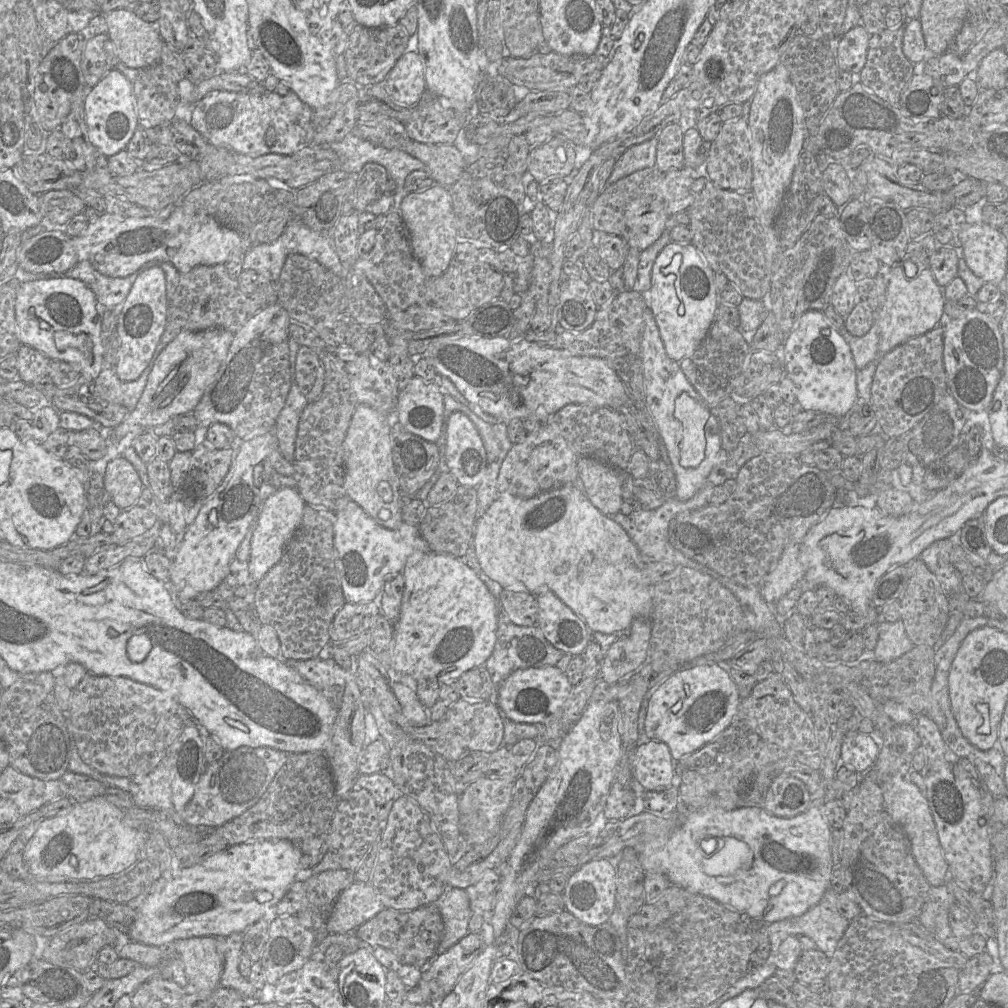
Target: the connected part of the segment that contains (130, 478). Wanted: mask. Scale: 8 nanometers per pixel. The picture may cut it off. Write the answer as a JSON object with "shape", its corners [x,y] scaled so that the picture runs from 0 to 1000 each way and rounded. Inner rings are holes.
{"shape":[[[116,453],[104,463],[102,483],[110,496],[122,506],[136,499],[143,481],[133,462],[123,453]]]}

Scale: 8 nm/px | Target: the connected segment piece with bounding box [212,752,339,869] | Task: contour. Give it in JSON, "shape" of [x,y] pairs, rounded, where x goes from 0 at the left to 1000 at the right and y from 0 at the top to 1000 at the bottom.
{"shape":[[[290,747],[253,799],[210,824],[223,831],[227,839],[249,833],[285,833],[299,845],[299,862],[309,862],[325,845],[328,816],[335,794],[322,747]]]}

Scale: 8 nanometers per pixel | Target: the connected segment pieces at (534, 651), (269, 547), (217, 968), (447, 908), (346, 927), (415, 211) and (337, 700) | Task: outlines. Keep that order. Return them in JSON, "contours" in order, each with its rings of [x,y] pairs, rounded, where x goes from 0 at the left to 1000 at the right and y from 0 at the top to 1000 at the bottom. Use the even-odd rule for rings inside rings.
{"contours":[[[[467,541],[464,544],[462,550],[455,555],[468,565],[470,565],[470,567],[479,576],[493,597],[494,622],[492,638],[488,649],[480,660],[485,667],[490,679],[493,682],[496,681],[497,678],[508,667],[514,664],[551,661],[560,648],[542,635],[533,619],[529,621],[515,621],[506,615],[504,609],[499,605],[496,599],[496,589],[499,585],[499,582],[494,577],[484,572],[478,565],[470,542]]],[[[289,483],[274,485],[261,497],[251,526],[246,556],[247,568],[251,577],[256,578],[279,555],[286,538],[299,518],[303,500],[296,486]]],[[[211,929],[177,932],[172,937],[174,948],[182,955],[187,978],[192,984],[208,984],[218,978],[222,951]]],[[[444,880],[430,898],[436,903],[440,916],[435,938],[435,945],[439,945],[465,926],[464,916],[468,909],[466,891],[461,882]]],[[[352,874],[333,892],[323,923],[327,927],[349,926],[382,901],[367,876]]],[[[432,182],[420,189],[405,191],[398,201],[397,212],[406,231],[409,249],[422,271],[431,275],[438,273],[443,268],[456,238],[445,188]]],[[[329,653],[305,655],[283,655],[306,678],[316,685],[335,703],[340,694],[343,680],[343,665]]]]}

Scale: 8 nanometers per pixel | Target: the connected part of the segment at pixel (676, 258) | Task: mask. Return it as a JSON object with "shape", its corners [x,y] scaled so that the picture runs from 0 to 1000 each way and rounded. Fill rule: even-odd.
{"shape":[[[664,240],[649,260],[645,287],[637,291],[642,299],[642,305],[650,315],[662,352],[672,359],[686,353],[710,316],[712,306],[712,288],[709,283],[708,269],[690,245],[687,241]]]}

